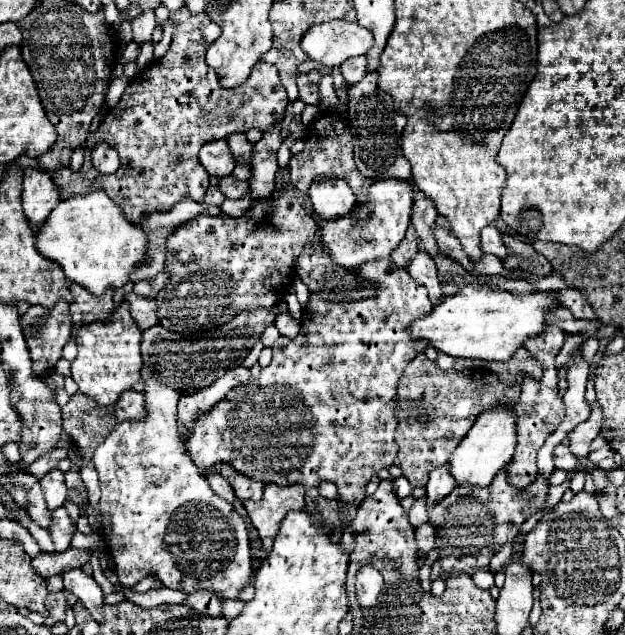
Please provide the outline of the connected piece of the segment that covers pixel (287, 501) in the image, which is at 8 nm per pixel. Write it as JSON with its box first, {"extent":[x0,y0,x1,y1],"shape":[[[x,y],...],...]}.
{"extent":[243,485,305,549],"shape":[[[265,485],[265,495],[259,501],[243,501],[251,523],[259,531],[265,549],[271,549],[283,517],[293,509],[305,509],[303,485]]]}

